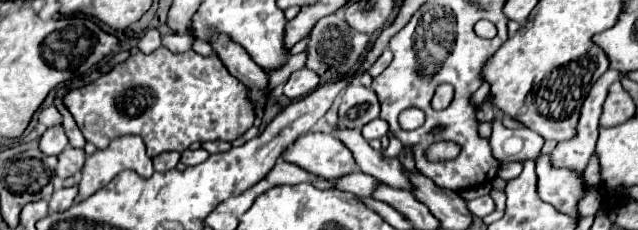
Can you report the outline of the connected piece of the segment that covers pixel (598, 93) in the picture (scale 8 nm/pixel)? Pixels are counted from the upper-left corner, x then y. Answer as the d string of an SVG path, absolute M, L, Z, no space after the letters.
M607 70L589 90L589 96L583 102L581 108L581 118L577 124L577 134L575 138L567 142L559 142L555 150L551 152L551 164L555 168L569 168L577 176L583 176L587 162L593 154L595 142L597 142L597 128L599 128L599 116L601 116L601 106L607 96L607 88L611 82L619 80L621 74Z

